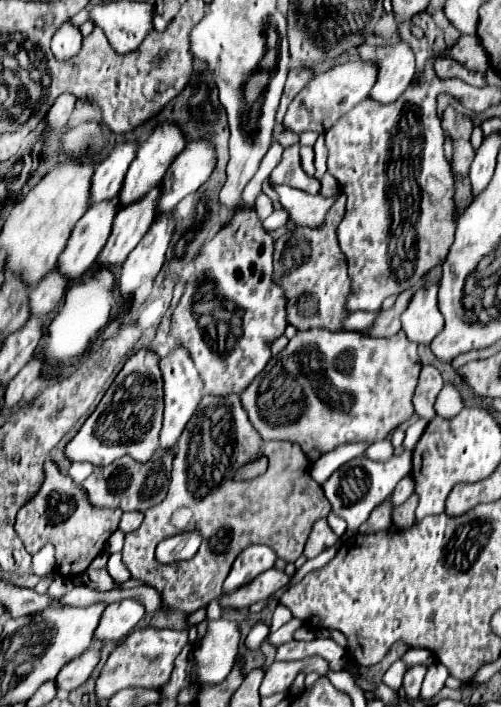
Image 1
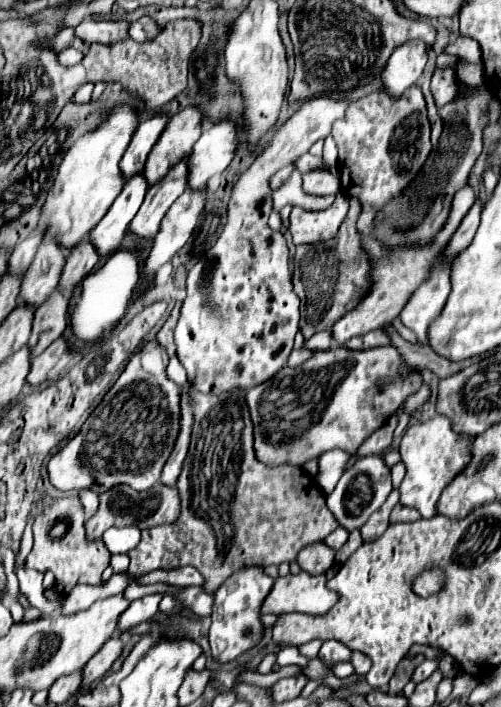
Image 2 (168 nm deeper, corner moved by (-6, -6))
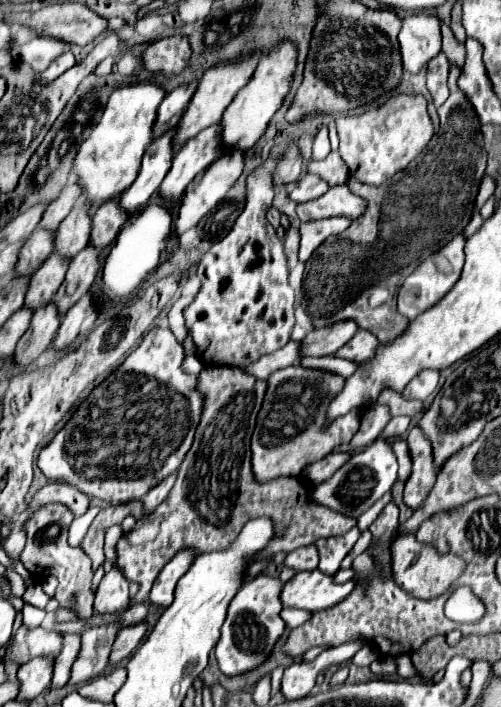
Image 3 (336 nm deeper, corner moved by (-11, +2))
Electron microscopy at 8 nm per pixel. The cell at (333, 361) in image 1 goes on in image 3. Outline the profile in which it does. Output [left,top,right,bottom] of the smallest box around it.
[252,365,360,483]

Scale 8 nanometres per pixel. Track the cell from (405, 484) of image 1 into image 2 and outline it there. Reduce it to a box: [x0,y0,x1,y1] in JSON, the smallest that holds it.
[361,489,399,541]

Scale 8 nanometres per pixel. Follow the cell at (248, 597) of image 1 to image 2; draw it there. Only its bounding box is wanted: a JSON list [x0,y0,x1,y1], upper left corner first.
[261,571,337,615]

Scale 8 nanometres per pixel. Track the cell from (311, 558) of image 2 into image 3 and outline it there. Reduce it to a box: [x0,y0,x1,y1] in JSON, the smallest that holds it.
[284,547,318,571]

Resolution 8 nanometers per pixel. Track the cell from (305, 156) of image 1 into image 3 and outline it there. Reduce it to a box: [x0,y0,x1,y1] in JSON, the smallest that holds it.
[288,173,328,203]

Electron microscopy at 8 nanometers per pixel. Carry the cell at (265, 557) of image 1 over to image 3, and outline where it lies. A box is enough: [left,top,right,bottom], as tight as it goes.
[216,575,286,677]

